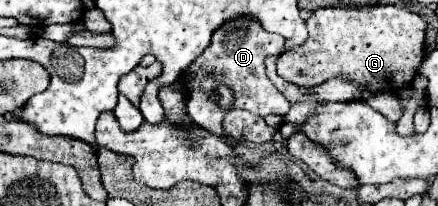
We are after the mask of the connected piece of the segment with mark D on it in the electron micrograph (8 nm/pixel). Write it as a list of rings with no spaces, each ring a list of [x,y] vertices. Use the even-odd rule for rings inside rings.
[[[242,17],[242,19],[234,19],[234,21],[228,21],[226,25],[222,25],[212,35],[210,47],[180,75],[180,81],[186,89],[186,113],[188,113],[188,117],[196,125],[220,135],[232,147],[236,147],[238,141],[224,135],[224,131],[222,131],[222,117],[230,107],[246,109],[246,111],[260,115],[260,117],[270,115],[270,113],[284,117],[290,109],[290,103],[270,83],[270,79],[266,77],[266,71],[264,71],[264,59],[268,55],[280,55],[282,51],[284,51],[282,37],[276,33],[264,31],[260,27],[260,23],[254,19]],[[220,83],[228,85],[234,91],[236,99],[230,107],[220,107],[218,103],[210,101],[210,95],[214,93],[216,85],[220,85]]]

